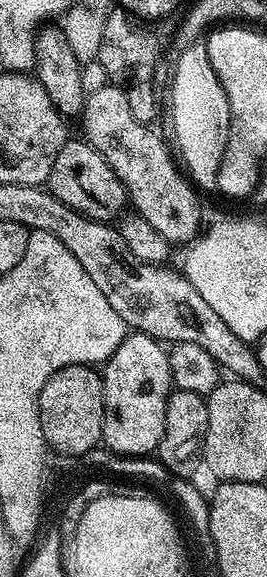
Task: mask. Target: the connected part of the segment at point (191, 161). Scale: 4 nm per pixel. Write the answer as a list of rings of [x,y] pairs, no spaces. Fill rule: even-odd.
[[[203,41],[193,42],[175,57],[176,71],[172,74],[172,130],[176,133],[177,144],[180,145],[179,157],[187,177],[201,191],[204,189],[212,192],[218,184],[218,168],[222,160],[218,142],[228,142],[232,119],[230,104],[210,64],[208,47]]]

